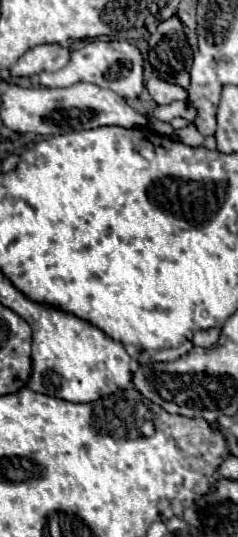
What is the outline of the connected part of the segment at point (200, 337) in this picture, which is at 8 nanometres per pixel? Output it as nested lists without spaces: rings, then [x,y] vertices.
[[[207,329],[207,331],[197,331],[193,337],[195,347],[213,347],[219,339],[219,329]]]

